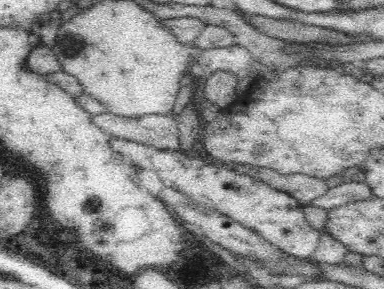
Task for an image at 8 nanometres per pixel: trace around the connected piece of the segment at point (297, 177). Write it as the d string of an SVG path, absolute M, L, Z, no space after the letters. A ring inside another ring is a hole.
M255 170L252 176L255 179L264 181L268 186L287 192L300 204L305 204L312 199L317 199L317 197L323 195L332 184L326 180L311 177L303 173L281 175L273 170L268 172ZM261 177L263 177L263 179L261 179Z

